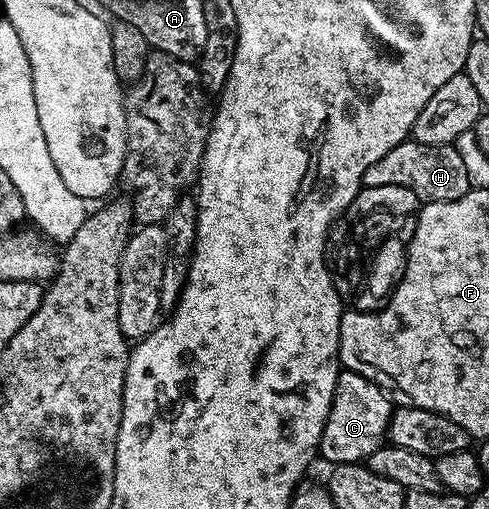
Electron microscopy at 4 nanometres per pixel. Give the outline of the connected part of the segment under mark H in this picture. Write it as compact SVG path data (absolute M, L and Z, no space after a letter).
M412 140L400 142L383 160L375 160L367 172L363 172L361 185L364 188L383 188L383 184L395 184L399 188L411 188L422 203L446 202L459 200L470 190L467 180L467 167L459 157L456 145L436 146L435 144L419 144Z

